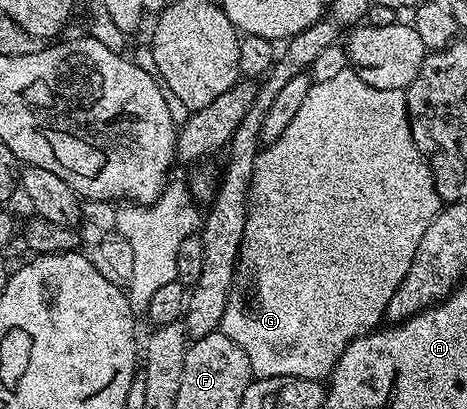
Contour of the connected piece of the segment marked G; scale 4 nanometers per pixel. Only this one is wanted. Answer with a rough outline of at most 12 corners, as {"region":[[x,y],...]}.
{"region":[[315,82],[219,330],[330,379],[441,209],[407,95]]}

